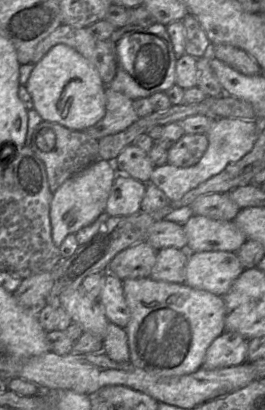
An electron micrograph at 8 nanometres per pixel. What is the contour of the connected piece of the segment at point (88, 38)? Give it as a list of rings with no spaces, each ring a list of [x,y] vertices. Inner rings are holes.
[[[60,25],[37,45],[31,63],[37,64],[57,44],[66,44],[89,60],[106,86],[114,79],[117,63],[108,40],[96,39],[85,27]]]

